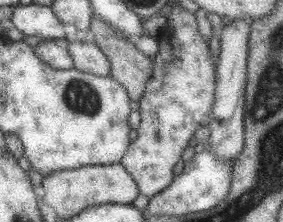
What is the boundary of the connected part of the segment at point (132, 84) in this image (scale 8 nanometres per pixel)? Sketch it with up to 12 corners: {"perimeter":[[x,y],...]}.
{"perimeter":[[96,16],[90,34],[111,63],[111,78],[139,102],[151,58]]}

